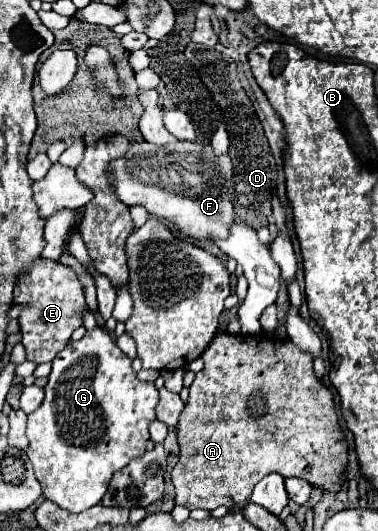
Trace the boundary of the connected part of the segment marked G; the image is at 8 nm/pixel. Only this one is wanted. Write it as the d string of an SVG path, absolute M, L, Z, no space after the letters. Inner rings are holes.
M97 327L87 331L81 341L71 341L53 359L49 383L45 385L45 399L27 421L27 455L33 463L35 477L43 487L43 497L69 513L81 513L101 503L113 473L145 453L145 445L149 441L149 423L155 419L157 403L157 387L137 379L135 371L131 369L131 359L117 347L115 339L111 339L105 329Z

